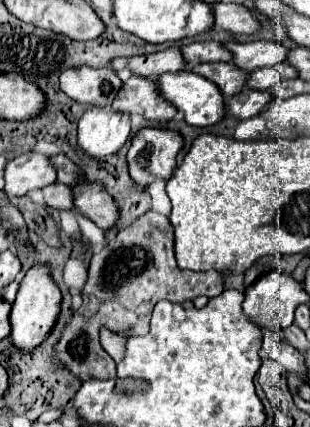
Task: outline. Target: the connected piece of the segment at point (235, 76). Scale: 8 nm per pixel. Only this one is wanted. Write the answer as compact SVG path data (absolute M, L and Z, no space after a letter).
M215 62L215 64L197 64L193 66L193 72L211 80L213 84L223 86L223 96L231 98L233 94L237 94L247 80L247 72L239 70L235 64L231 62Z

